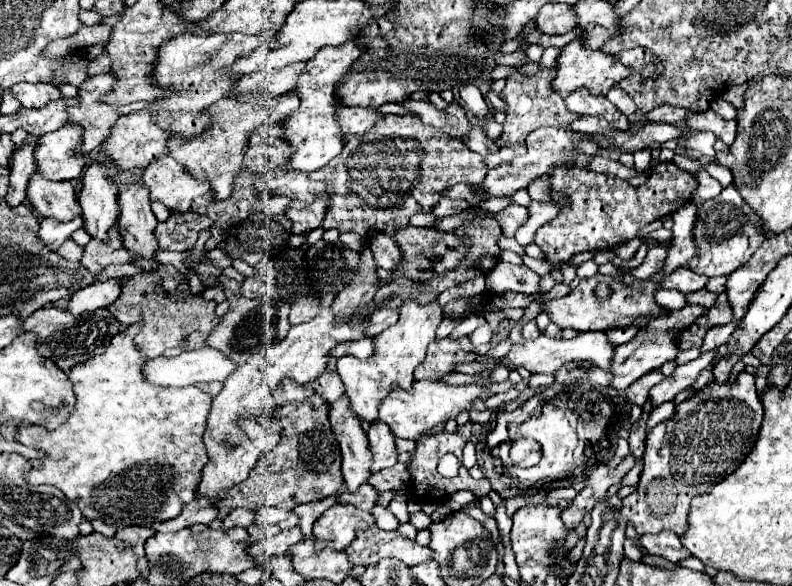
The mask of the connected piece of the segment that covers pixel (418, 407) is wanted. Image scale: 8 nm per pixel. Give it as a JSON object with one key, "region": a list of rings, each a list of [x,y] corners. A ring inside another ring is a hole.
{"region":[[[416,380],[408,390],[400,386],[392,386],[392,392],[382,400],[378,410],[378,422],[390,426],[396,438],[416,440],[428,434],[440,434],[448,418],[456,418],[462,410],[472,408],[472,400],[482,394],[482,386],[448,386],[444,382],[430,382],[430,380]]]}

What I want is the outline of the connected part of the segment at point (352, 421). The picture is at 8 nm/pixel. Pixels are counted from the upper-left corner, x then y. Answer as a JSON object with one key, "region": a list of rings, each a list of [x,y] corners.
{"region":[[[342,394],[338,400],[330,404],[330,426],[340,444],[342,452],[342,476],[346,488],[358,490],[370,472],[370,450],[368,438],[360,418],[350,410],[348,396]]]}

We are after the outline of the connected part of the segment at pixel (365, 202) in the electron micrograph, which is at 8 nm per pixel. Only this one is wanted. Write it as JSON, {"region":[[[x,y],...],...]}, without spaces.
{"region":[[[384,114],[370,132],[342,138],[342,142],[346,142],[344,150],[328,166],[312,172],[310,180],[326,182],[330,196],[322,228],[354,232],[364,240],[408,226],[412,214],[430,212],[440,202],[440,190],[458,182],[476,186],[488,172],[482,158],[464,142],[422,124],[412,114]]]}

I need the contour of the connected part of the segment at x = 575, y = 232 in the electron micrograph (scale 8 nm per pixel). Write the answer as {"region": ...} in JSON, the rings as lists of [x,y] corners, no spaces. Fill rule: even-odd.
{"region":[[[674,162],[656,164],[648,180],[634,188],[626,180],[610,178],[604,174],[588,172],[584,168],[572,168],[568,172],[558,170],[550,178],[552,200],[570,200],[554,220],[536,230],[534,242],[544,250],[546,260],[554,264],[568,262],[574,254],[584,250],[614,250],[616,246],[632,240],[646,224],[676,212],[688,204],[698,182],[692,174],[680,170]]]}

